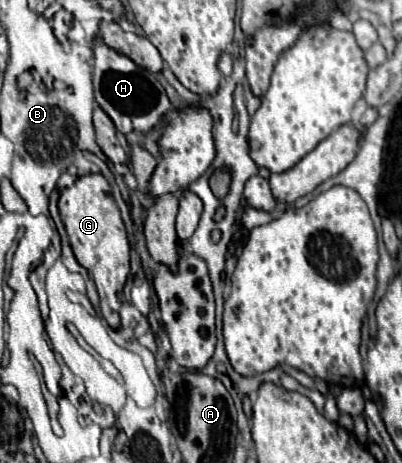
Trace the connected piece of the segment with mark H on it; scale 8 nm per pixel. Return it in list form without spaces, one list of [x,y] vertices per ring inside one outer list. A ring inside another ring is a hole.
[[[94,37],[94,93],[98,105],[112,117],[118,131],[124,135],[132,133],[150,133],[166,115],[170,115],[172,105],[164,91],[164,85],[152,71],[142,71],[132,59],[126,55],[118,55],[112,47],[102,43],[102,37]]]

